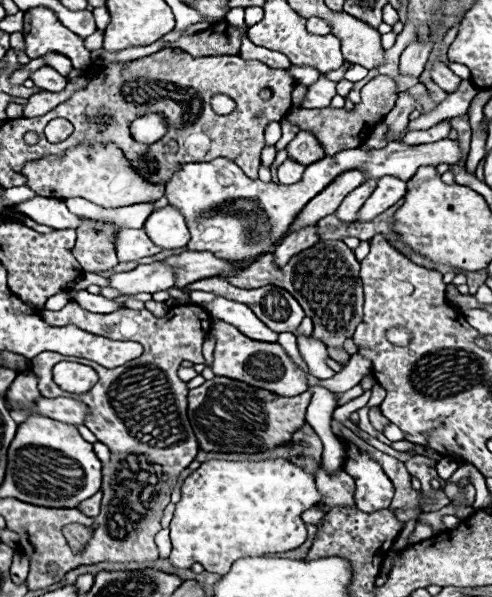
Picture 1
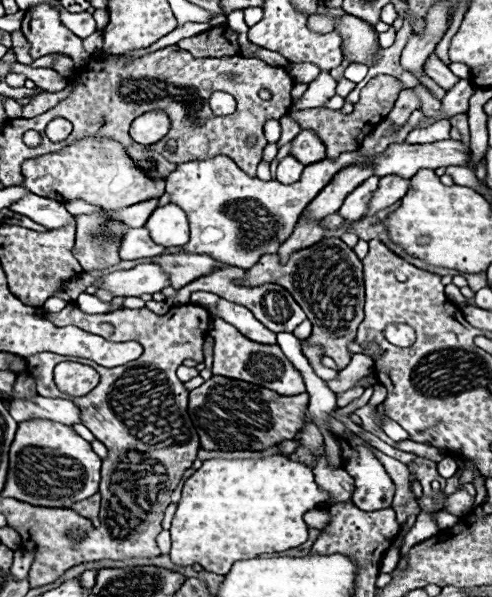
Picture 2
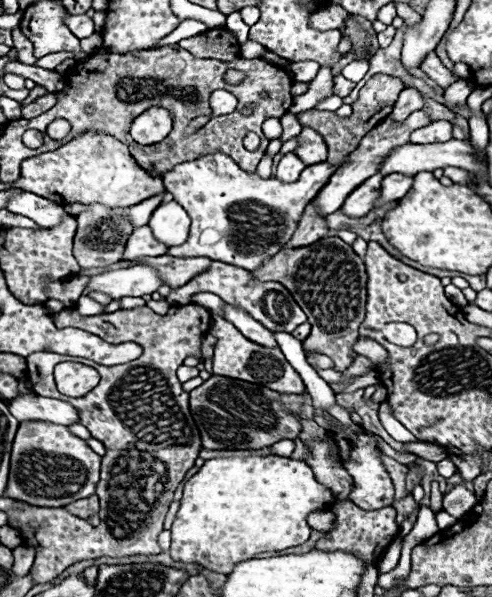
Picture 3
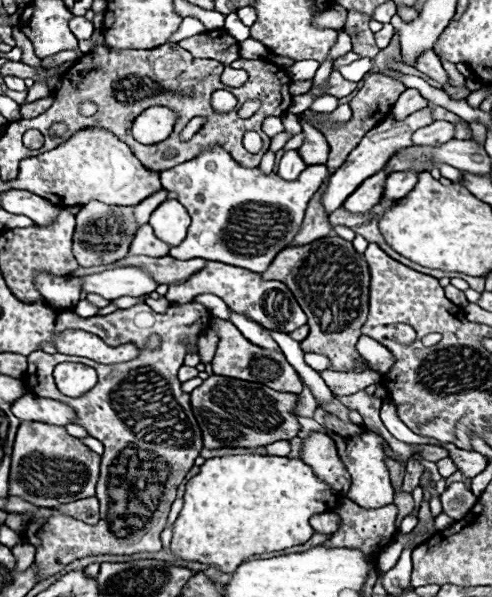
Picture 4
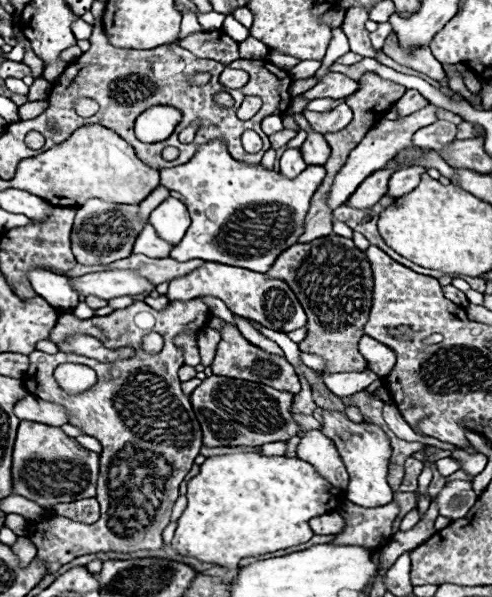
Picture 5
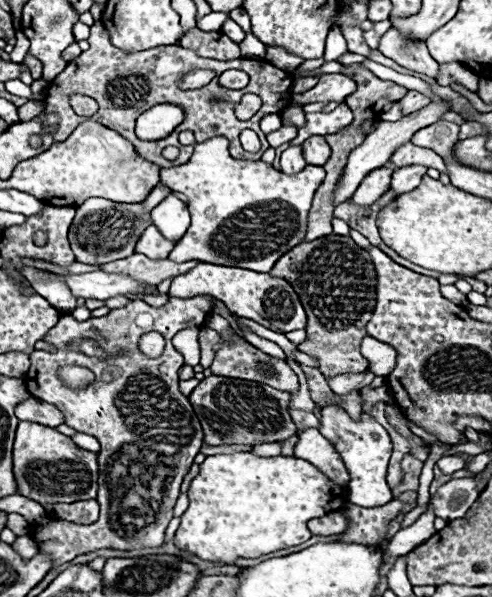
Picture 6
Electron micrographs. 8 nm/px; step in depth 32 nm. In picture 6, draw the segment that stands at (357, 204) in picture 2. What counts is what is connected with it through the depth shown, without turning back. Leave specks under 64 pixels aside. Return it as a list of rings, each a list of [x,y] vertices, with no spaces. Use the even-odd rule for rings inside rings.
[[[384,166],[384,168],[372,170],[364,178],[364,182],[358,186],[356,194],[350,198],[352,204],[356,204],[356,206],[370,206],[370,204],[374,204],[384,192],[390,190],[392,172],[394,172],[392,166]]]

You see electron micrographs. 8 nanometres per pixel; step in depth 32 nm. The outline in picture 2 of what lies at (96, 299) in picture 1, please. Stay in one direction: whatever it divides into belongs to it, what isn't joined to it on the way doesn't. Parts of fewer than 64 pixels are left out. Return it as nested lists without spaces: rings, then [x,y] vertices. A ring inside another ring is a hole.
[[[82,292],[76,298],[76,304],[86,314],[108,314],[108,312],[112,312],[112,304],[110,302],[104,302],[104,300],[100,300],[100,298],[92,296],[92,294],[86,294],[86,292]]]

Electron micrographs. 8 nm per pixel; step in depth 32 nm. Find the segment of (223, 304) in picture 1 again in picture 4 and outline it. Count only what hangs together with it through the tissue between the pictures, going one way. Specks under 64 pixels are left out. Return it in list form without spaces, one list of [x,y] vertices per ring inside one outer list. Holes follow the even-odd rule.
[[[230,310],[230,322],[232,322],[232,324],[244,334],[244,338],[248,338],[252,344],[256,344],[256,346],[260,346],[260,348],[266,348],[266,350],[280,350],[278,344],[272,340],[272,336],[270,336],[258,322],[252,322],[252,318]]]

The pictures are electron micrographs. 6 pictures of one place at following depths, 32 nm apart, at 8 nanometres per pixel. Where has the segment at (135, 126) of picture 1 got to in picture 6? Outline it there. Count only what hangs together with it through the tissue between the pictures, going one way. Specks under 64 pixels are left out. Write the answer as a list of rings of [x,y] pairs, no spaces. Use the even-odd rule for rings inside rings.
[[[158,104],[146,110],[136,120],[136,136],[154,142],[172,134],[172,130],[184,120],[184,112],[172,104]]]

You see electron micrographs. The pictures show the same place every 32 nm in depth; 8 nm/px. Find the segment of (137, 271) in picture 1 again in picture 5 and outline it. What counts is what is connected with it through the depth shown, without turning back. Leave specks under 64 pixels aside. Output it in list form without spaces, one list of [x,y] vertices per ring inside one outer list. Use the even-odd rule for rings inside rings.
[[[104,270],[70,280],[74,280],[74,288],[80,296],[98,296],[104,300],[112,300],[118,296],[146,296],[156,288],[134,270]]]

